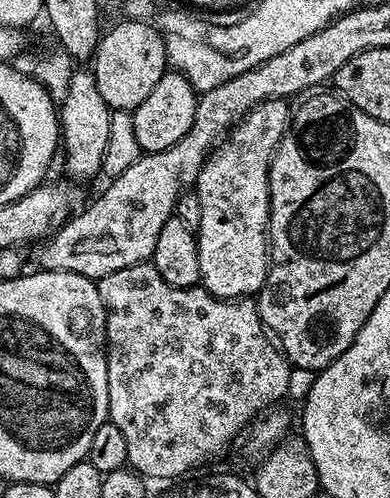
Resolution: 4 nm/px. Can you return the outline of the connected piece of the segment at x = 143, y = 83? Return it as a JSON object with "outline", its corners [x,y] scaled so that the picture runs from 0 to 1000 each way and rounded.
{"outline":[[[369,38],[308,42],[287,60],[259,72],[231,131],[231,145],[246,155],[251,185],[290,223],[336,223],[395,183],[405,159],[436,131],[423,68],[397,48]]]}

